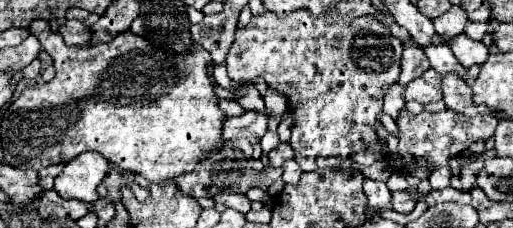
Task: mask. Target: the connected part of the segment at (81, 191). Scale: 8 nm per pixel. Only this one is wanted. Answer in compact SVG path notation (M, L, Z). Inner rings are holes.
M83 152L79 154L77 158L73 158L71 162L65 164L63 172L55 178L55 192L61 196L61 198L67 198L67 200L81 200L81 202L97 202L99 198L99 184L103 182L103 178L111 172L111 164L99 154L99 152Z

